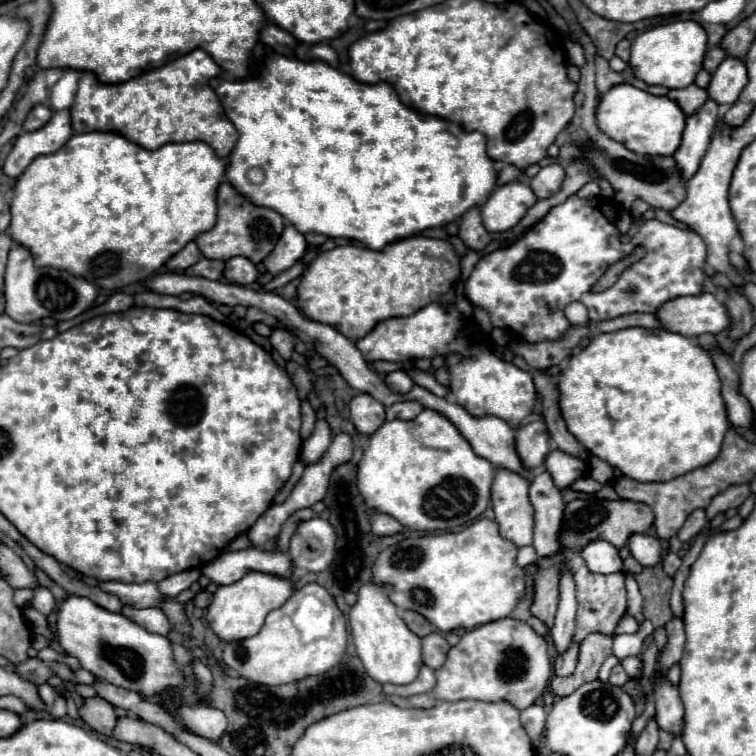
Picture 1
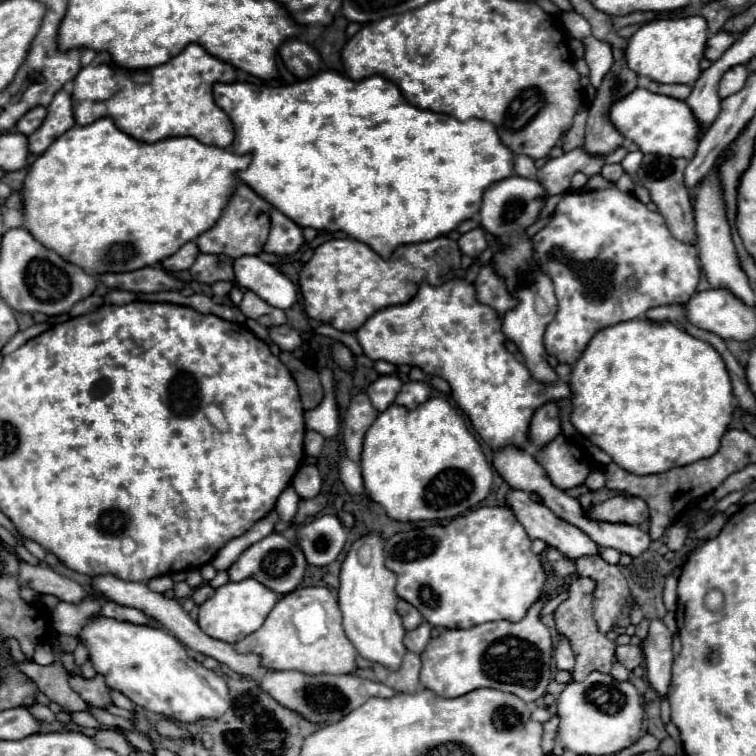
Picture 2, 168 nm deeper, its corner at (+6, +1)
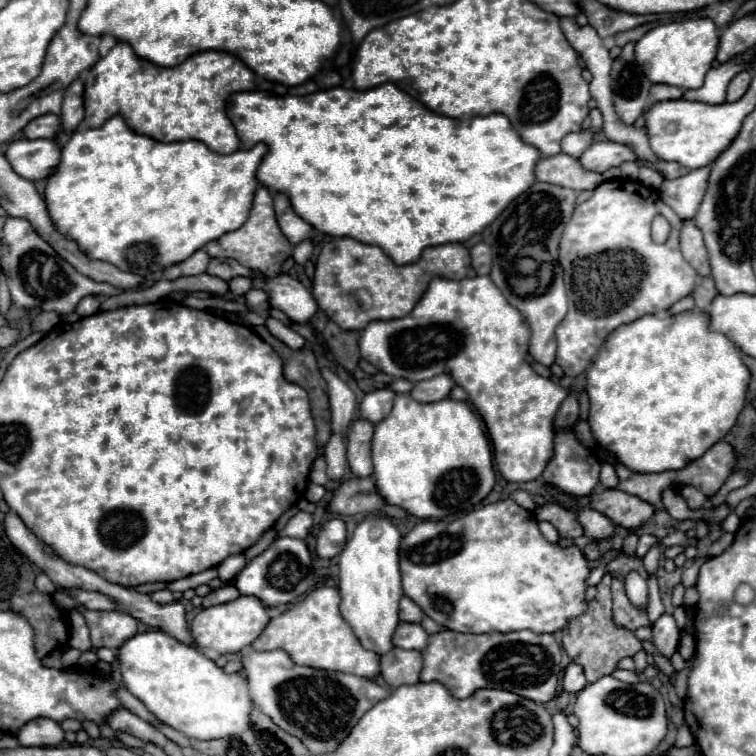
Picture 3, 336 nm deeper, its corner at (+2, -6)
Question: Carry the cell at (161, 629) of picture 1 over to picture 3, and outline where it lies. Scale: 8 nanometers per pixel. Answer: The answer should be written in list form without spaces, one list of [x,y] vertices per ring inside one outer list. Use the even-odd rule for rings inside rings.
[[[80,609],[80,611],[86,617],[86,623],[90,627],[90,641],[92,641],[94,649],[100,649],[100,647],[116,649],[116,647],[120,647],[120,643],[124,643],[124,639],[130,639],[132,635],[138,633],[138,621],[120,609],[114,609],[114,611],[84,611],[84,609]]]

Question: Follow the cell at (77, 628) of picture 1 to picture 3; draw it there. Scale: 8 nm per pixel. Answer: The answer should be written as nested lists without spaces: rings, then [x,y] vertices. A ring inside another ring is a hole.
[[[162,631],[136,633],[118,647],[118,665],[126,689],[134,697],[138,697],[146,705],[146,709],[154,713],[162,723],[174,727],[176,731],[184,733],[190,739],[204,739],[204,741],[220,739],[228,735],[238,735],[240,731],[248,729],[252,701],[248,697],[246,679],[242,679],[238,673],[226,675],[212,659],[196,651],[196,647],[188,647]]]

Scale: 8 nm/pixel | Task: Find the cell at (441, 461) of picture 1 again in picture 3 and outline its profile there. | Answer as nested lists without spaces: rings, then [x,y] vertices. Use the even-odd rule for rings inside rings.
[[[398,393],[392,413],[376,423],[372,463],[380,497],[418,519],[450,519],[450,515],[470,513],[496,483],[482,421],[468,403],[454,399],[422,405]]]

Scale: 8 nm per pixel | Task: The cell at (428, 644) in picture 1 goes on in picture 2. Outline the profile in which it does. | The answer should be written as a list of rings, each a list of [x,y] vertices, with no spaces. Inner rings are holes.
[[[422,622],[418,628],[414,630],[406,630],[406,636],[404,636],[404,646],[410,650],[410,652],[416,652],[420,654],[426,644],[430,642],[430,624],[428,622]]]

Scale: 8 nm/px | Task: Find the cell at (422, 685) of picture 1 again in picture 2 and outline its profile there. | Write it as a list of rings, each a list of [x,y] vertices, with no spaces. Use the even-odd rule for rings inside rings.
[[[406,652],[398,670],[388,670],[380,664],[374,664],[374,674],[378,682],[394,688],[396,692],[416,692],[420,684],[420,668],[420,656],[414,652]]]

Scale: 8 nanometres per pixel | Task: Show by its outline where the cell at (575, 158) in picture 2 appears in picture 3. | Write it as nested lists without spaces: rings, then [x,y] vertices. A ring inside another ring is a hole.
[[[594,141],[582,155],[580,155],[580,165],[586,169],[586,171],[594,171],[594,173],[604,173],[612,167],[618,167],[622,165],[624,161],[632,161],[632,157],[636,157],[636,153],[622,145],[622,143],[614,143],[614,141],[608,141],[608,143],[600,143],[600,141]]]

